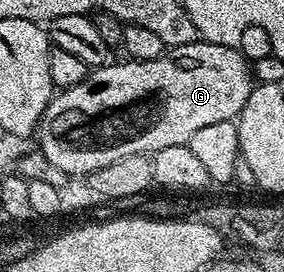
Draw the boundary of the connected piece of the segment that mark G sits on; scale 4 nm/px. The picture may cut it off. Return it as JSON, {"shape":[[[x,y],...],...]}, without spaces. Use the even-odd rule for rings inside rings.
{"shape":[[[199,38],[193,44],[170,48],[152,62],[129,58],[123,61],[123,64],[107,62],[101,68],[87,71],[82,82],[61,89],[44,110],[36,129],[37,151],[42,152],[44,158],[48,158],[56,170],[65,172],[67,177],[85,178],[100,170],[100,166],[109,166],[128,154],[153,154],[164,150],[164,146],[189,145],[192,134],[203,126],[237,118],[250,97],[252,68],[237,48],[209,44]]]}

